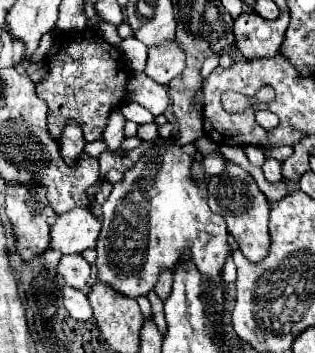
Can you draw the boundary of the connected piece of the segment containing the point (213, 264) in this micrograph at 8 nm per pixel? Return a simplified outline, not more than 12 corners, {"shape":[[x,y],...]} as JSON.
{"shape":[[153,146],[103,204],[97,278],[147,296],[231,254],[193,158]]}

